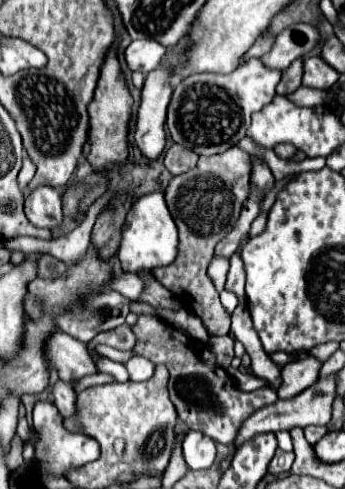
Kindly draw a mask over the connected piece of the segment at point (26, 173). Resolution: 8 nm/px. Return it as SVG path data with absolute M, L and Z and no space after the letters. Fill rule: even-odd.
M24 157L22 169L20 169L20 173L18 173L18 181L20 181L20 187L22 187L22 189L26 189L26 185L28 185L30 179L34 177L34 173L36 173L36 165L32 163L32 159Z

